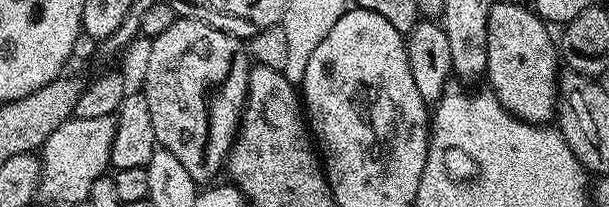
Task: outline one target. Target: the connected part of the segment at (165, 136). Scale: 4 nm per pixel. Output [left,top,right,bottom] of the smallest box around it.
[142,17,250,183]

